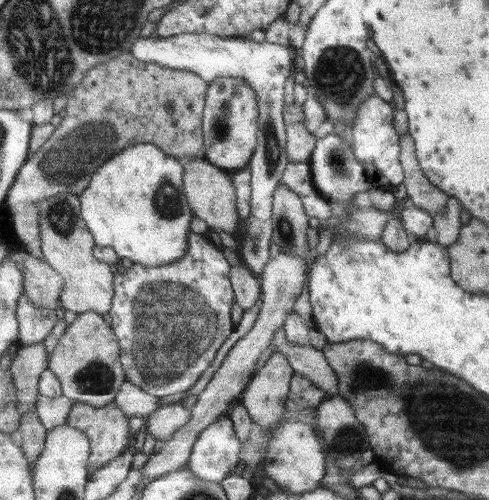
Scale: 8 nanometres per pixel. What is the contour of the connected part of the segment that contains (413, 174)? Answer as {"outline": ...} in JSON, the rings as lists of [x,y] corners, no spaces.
{"outline":[[[405,132],[399,136],[399,163],[403,170],[402,184],[405,186],[407,198],[412,200],[416,208],[428,212],[430,217],[440,215],[446,206],[447,196],[441,190],[438,190],[422,174],[417,163],[416,147],[413,145],[413,139]]]}

